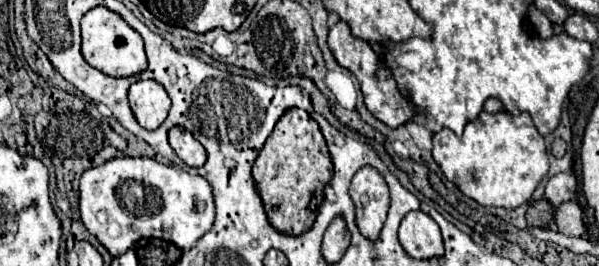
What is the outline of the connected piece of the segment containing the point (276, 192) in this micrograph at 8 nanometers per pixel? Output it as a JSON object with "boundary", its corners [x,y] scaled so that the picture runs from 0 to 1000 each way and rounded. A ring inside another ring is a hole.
{"boundary":[[[479,414],[422,617],[422,677],[452,850],[479,887],[499,887],[519,865],[529,820],[529,789],[519,789],[516,774],[523,722],[529,714],[529,677],[533,707],[543,707],[553,662],[556,617],[533,466],[509,414]]]}

